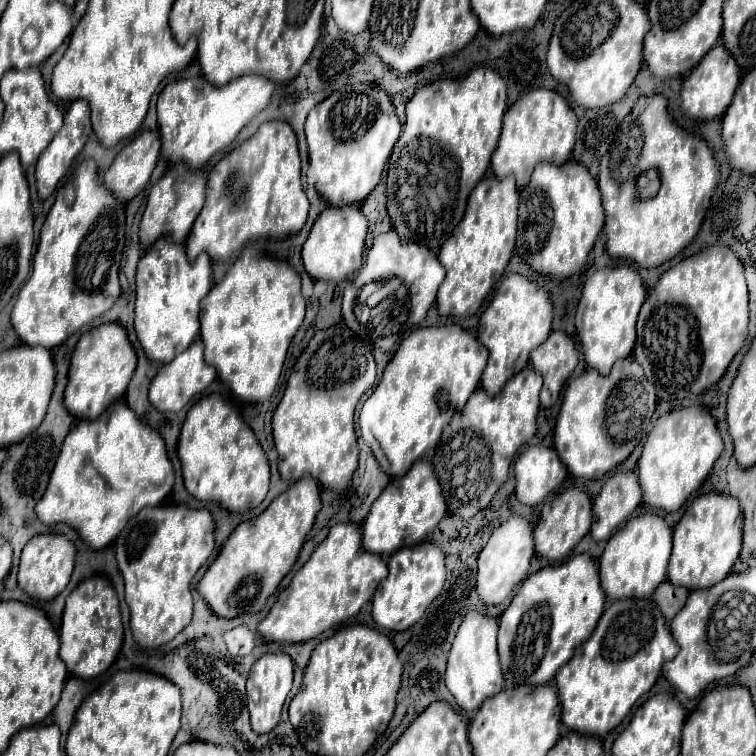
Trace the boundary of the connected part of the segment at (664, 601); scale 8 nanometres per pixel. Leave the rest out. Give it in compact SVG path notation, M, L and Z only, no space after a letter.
M665 580L657 590L655 590L655 604L661 608L663 616L667 620L671 620L687 602L687 596L689 596L689 590L687 588L681 588L681 586L675 586L671 584L669 580Z

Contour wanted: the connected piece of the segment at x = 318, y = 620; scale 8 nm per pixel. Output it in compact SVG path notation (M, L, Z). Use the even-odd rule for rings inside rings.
M355 522L337 524L313 550L305 566L293 576L291 584L279 594L267 618L257 626L255 632L249 632L245 626L237 626L225 634L227 650L231 656L247 656L253 650L255 636L273 642L307 642L335 624L355 616L361 606L373 598L377 584L385 576L385 560L373 552L365 552L361 546L361 526Z

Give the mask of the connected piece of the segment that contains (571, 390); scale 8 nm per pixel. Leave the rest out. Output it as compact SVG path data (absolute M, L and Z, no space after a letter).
M627 356L619 360L609 376L601 376L597 370L587 368L563 394L553 446L575 478L599 480L633 452L641 440L643 422L651 418L655 404L657 396L653 382L645 378L635 358Z

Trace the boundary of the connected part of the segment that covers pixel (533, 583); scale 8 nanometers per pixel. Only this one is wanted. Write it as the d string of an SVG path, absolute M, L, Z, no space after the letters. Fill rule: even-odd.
M585 552L527 576L499 618L497 644L505 680L533 686L549 682L571 660L573 650L593 634L603 608L605 592L599 584L597 566Z

